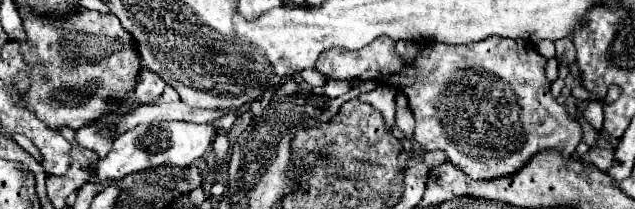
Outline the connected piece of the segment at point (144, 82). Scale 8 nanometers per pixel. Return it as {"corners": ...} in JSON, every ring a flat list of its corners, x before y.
{"corners":[[144,66,138,74,138,82,134,88,134,100,138,100,140,104,152,104,164,92,164,86,166,82,156,72]]}

